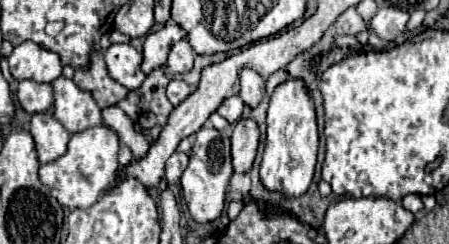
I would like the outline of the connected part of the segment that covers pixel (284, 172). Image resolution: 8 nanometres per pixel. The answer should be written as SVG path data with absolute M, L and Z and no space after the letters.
M288 80L274 90L268 106L266 124L268 130L260 164L260 180L268 192L278 192L284 198L298 198L306 194L312 184L318 152L318 126L314 104L308 96L306 86L300 80Z

